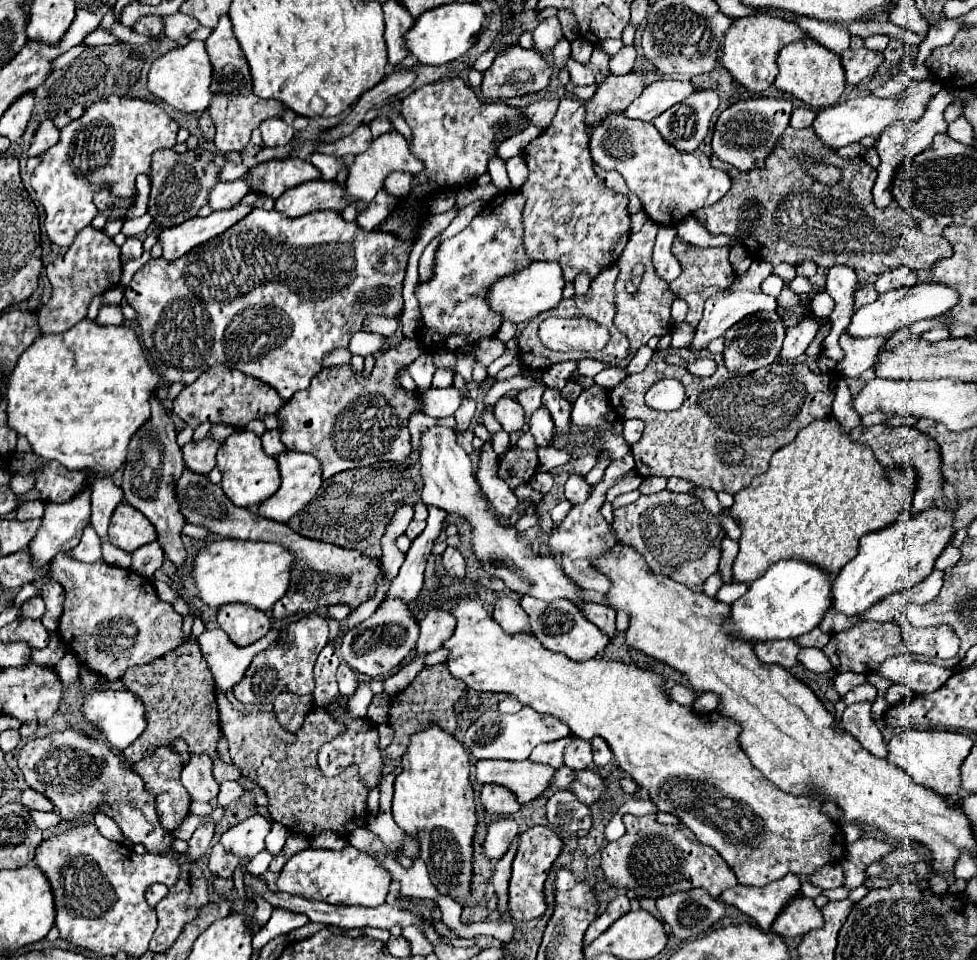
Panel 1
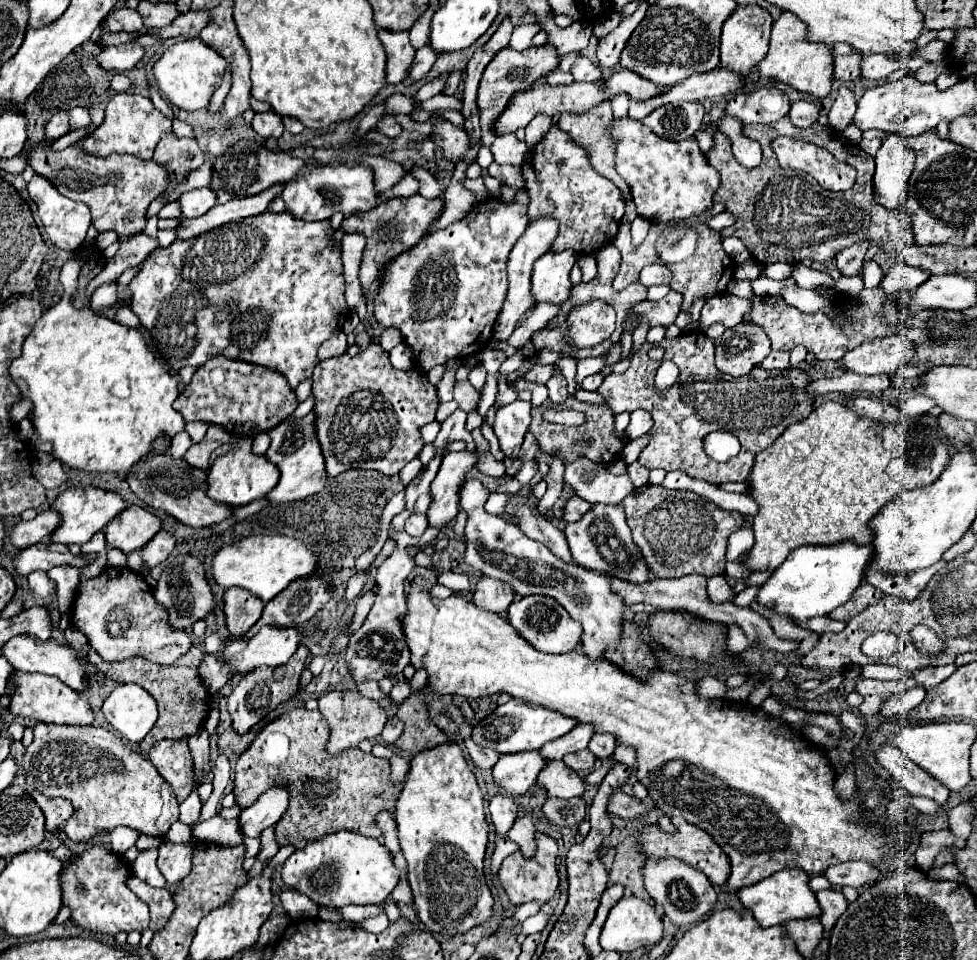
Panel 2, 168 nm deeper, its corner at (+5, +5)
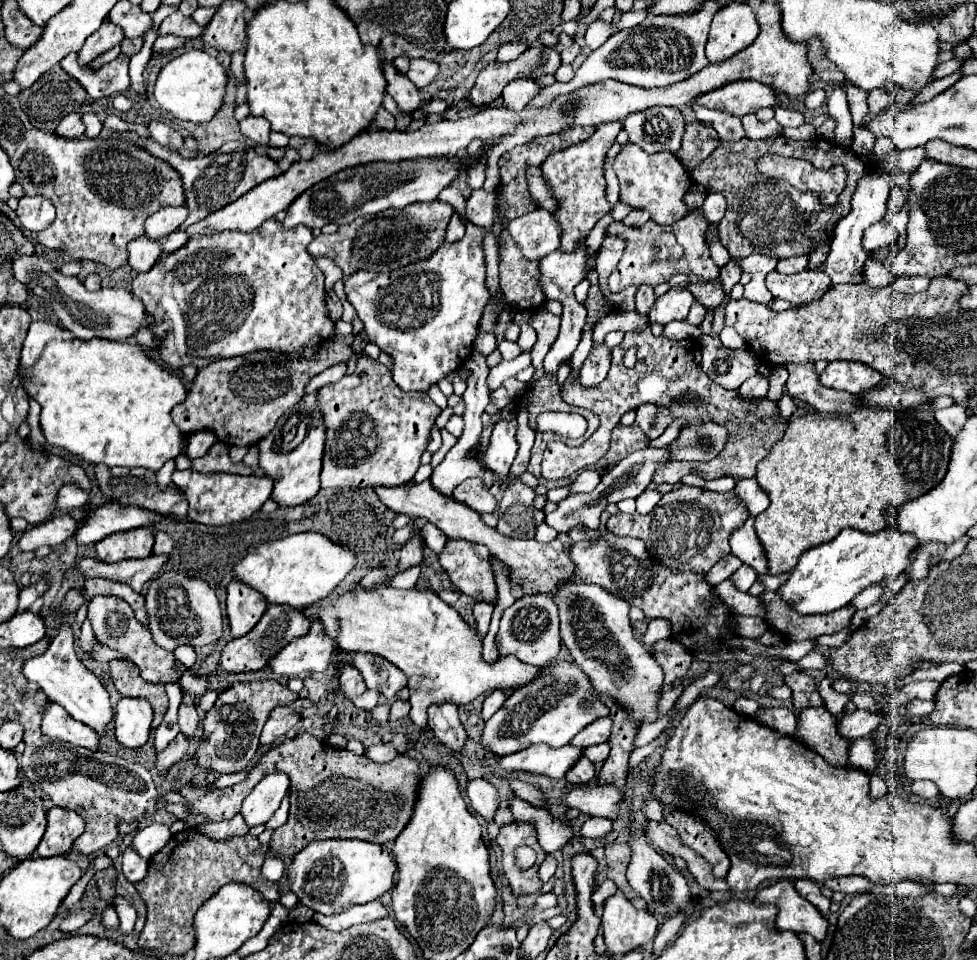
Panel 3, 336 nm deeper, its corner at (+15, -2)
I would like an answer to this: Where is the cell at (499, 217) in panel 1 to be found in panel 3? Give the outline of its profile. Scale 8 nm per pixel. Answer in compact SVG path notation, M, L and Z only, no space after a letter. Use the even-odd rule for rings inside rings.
M470 222L466 224L466 236L462 240L452 244L444 242L434 252L434 256L422 262L386 274L360 270L344 280L346 300L354 306L358 318L364 324L364 330L370 336L370 342L390 356L392 378L404 392L428 392L432 384L446 378L450 372L458 370L464 364L464 360L472 354L474 334L482 318L482 310L490 298L484 286L486 264L484 264L482 240L484 240L484 230Z

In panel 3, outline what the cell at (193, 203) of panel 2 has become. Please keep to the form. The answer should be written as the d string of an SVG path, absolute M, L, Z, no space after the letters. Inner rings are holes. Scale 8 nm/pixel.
M162 208L160 212L152 214L144 228L146 228L146 236L152 240L158 240L162 236L168 236L170 232L178 230L180 224L186 220L188 216L188 208Z

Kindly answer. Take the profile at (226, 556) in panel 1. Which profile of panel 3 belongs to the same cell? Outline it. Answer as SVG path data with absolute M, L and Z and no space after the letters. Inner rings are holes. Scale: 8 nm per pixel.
M302 532L260 544L234 568L234 578L256 588L270 604L306 608L324 600L356 566L356 554L318 532Z

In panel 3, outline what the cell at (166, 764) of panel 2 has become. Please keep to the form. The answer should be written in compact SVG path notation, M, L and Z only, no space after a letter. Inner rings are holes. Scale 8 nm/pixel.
M178 734L162 752L158 752L158 760L156 760L158 772L166 774L166 770L172 764L176 764L176 762L180 762L184 758L186 750L188 750L188 738L184 734Z

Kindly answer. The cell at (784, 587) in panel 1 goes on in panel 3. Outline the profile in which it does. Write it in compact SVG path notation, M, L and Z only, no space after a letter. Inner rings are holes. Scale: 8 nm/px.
M892 524L874 534L844 528L832 542L804 552L798 566L790 574L790 580L778 590L778 594L800 614L834 612L842 606L848 606L850 600L864 588L884 578L896 578L902 574L910 566L918 544L920 540L914 534L900 532Z

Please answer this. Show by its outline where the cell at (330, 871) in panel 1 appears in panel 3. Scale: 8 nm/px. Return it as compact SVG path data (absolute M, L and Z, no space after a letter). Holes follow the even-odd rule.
M316 840L298 852L288 868L288 880L298 900L320 914L340 914L354 904L366 904L392 888L396 862L380 844L366 840Z

